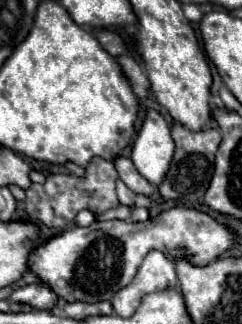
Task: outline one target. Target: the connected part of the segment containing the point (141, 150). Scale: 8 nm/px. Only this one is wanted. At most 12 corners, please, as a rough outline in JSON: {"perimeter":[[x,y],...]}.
{"perimeter":[[148,111],[132,163],[152,185],[170,169],[174,141],[164,117]]}

